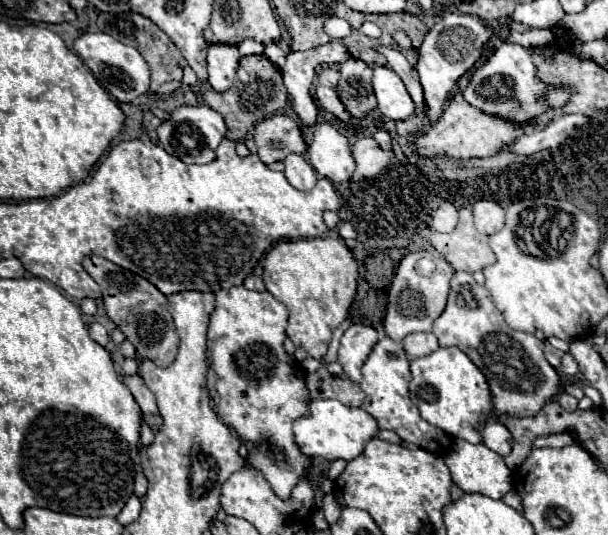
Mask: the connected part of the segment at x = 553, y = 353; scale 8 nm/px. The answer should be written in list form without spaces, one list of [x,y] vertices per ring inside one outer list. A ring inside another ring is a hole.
[[[549,343],[545,345],[545,359],[547,359],[555,369],[559,369],[559,365],[561,365],[561,357],[563,357],[563,355],[565,355],[563,351],[559,351],[559,349],[551,347]]]

